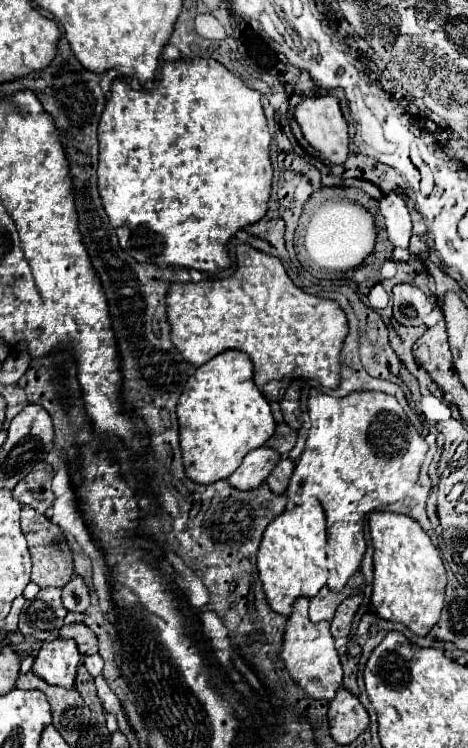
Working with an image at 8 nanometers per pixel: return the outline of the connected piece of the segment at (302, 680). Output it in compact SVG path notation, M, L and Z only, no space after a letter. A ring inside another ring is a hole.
M297 599L295 607L293 607L293 615L289 617L289 623L285 629L281 657L287 665L289 675L307 691L309 697L333 699L335 691L343 683L343 669L341 669L337 649L335 649L335 639L331 637L327 621L321 621L321 623L309 621L307 607L309 607L307 599Z

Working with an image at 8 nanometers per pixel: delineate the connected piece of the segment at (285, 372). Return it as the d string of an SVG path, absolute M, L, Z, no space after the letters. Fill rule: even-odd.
M249 245L237 247L237 273L229 279L221 281L203 281L203 283L173 283L169 287L169 323L171 335L177 351L181 351L183 359L201 367L211 361L215 355L237 349L251 357L255 365L255 385L267 397L267 401L281 401L287 387L293 379L315 379L323 387L335 389L339 387L339 371L341 371L341 349L345 337L349 335L349 323L337 301L321 299L301 291L283 269L277 257L265 255ZM277 381L277 395L273 395L267 383Z

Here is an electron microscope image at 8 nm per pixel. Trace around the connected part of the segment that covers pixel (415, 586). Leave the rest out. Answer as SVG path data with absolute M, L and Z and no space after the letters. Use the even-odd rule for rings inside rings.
M373 513L369 519L369 529L375 547L375 581L371 603L377 615L385 621L403 623L415 635L425 637L437 625L445 599L447 571L441 553L421 525L407 515Z

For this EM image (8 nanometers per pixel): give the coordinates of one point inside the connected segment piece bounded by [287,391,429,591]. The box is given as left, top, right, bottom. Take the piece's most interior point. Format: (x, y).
(362, 453)

